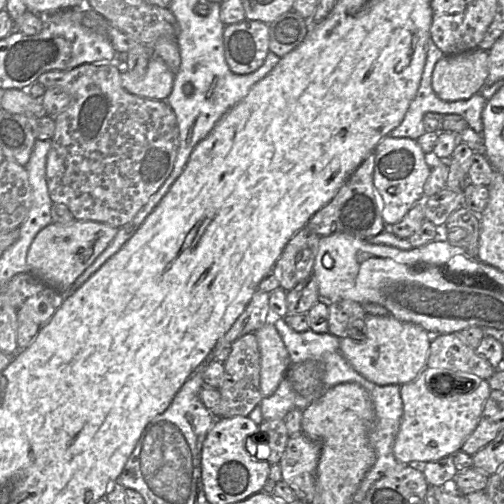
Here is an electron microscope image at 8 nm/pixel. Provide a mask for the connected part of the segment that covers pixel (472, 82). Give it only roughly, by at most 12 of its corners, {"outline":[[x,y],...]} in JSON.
{"outline":[[485,50],[443,55],[432,88],[446,102],[480,92]]}

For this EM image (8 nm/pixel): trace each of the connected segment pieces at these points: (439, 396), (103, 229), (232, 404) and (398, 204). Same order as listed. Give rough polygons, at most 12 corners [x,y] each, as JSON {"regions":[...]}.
{"regions":[[[400,386],[399,463],[434,462],[461,450],[491,393]],[[52,222],[34,238],[28,271],[60,293],[118,228]],[[255,333],[231,343],[217,418],[248,416],[262,400]],[[417,140],[376,145],[373,184],[386,226],[423,201],[431,168]]]}

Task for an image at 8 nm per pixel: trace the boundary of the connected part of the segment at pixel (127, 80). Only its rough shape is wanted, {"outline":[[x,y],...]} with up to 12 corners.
{"outline":[[158,56],[137,77],[121,71],[130,94],[166,101],[175,74]]}

